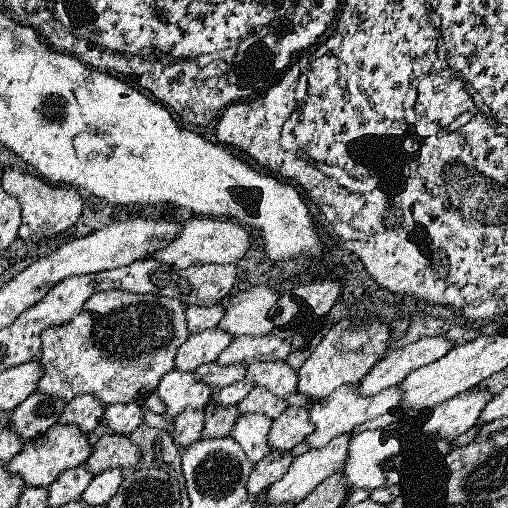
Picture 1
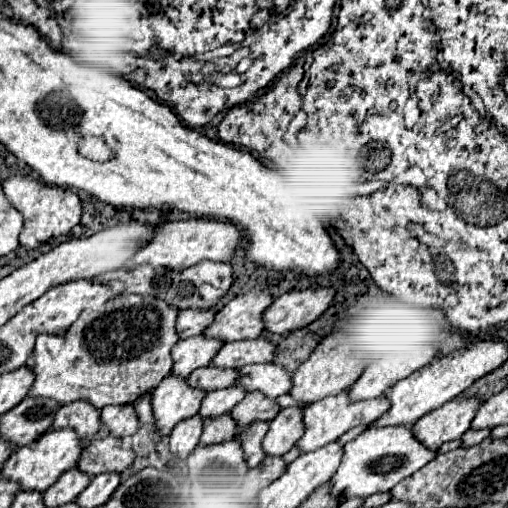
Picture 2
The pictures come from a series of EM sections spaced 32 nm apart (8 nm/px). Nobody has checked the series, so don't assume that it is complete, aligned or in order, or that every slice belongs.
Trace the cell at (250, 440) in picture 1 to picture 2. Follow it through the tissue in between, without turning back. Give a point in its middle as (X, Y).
(252, 437)

